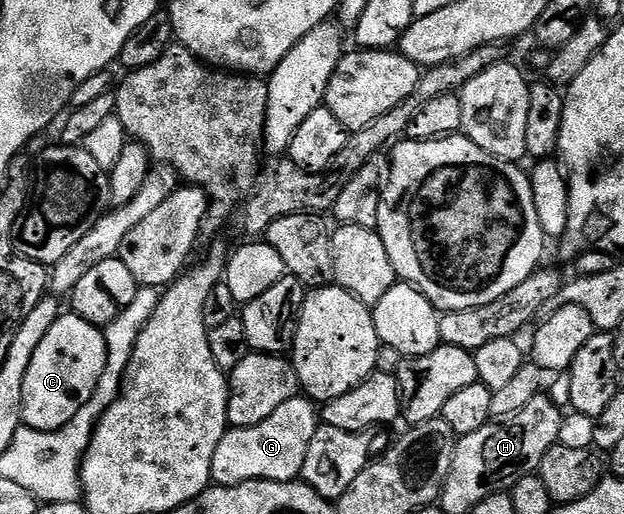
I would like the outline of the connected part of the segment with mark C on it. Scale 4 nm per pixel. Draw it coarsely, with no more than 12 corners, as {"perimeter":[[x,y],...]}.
{"perimeter":[[62,315],[24,375],[27,429],[64,427],[106,370],[106,334]]}

